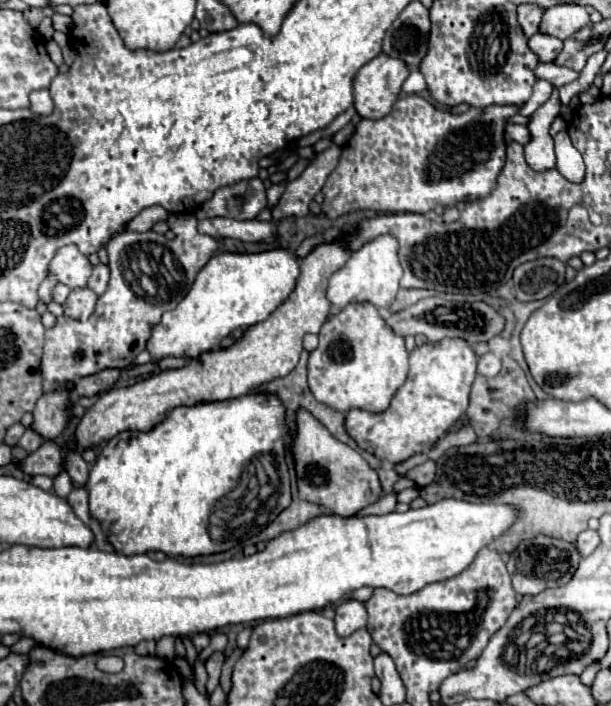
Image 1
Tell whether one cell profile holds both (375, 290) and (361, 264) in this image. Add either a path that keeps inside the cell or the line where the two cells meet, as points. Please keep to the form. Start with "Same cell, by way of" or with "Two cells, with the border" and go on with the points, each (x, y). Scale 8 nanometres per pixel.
Same cell, by way of (367, 279)

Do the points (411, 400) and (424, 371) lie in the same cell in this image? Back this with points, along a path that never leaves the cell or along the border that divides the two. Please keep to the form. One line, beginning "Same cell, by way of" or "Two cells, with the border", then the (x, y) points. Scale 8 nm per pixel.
Same cell, by way of (413, 399)

